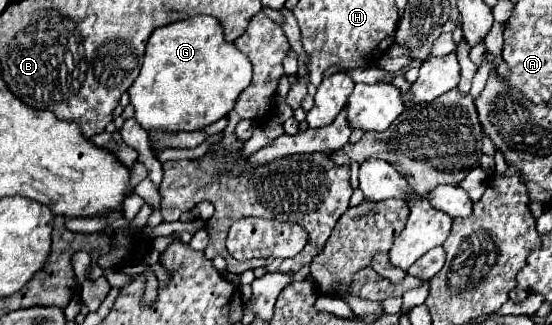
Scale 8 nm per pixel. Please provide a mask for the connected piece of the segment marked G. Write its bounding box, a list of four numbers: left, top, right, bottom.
[129,16,251,132]

